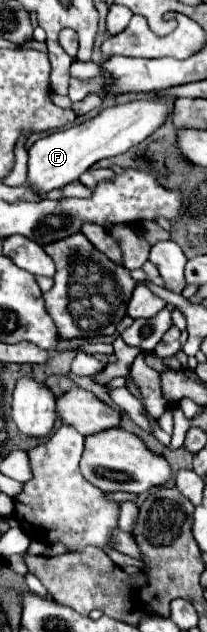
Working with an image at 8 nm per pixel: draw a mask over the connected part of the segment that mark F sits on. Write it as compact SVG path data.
M160 96L154 100L134 100L128 104L112 106L78 126L70 126L68 130L54 132L46 138L36 140L28 150L26 186L34 194L46 194L54 188L64 188L66 184L76 182L80 174L84 174L94 162L128 152L132 146L140 144L164 124L170 102L174 102L174 98Z

